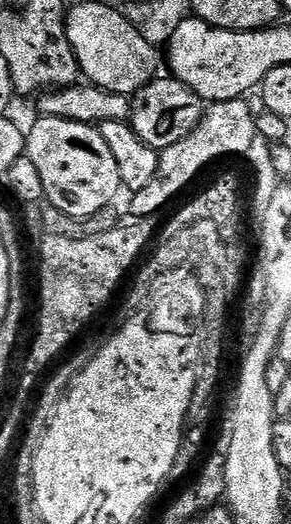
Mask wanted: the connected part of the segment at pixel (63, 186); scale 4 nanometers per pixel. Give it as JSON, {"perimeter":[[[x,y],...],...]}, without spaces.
{"perimeter":[[[40,116],[39,122],[25,133],[25,155],[37,167],[43,184],[43,196],[53,203],[65,215],[74,217],[88,217],[97,215],[105,206],[112,204],[115,196],[121,193],[119,168],[117,159],[113,159],[113,151],[109,151],[109,143],[99,134],[95,125],[77,123],[65,118]]]}

